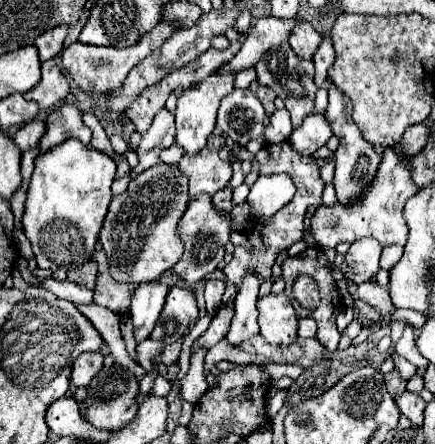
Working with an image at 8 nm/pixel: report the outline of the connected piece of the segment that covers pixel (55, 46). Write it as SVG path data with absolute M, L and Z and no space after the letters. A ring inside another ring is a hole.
M58 25L58 27L42 33L34 41L34 45L38 49L38 55L40 55L40 61L48 61L48 59L56 57L64 49L66 35L68 35L68 25Z

